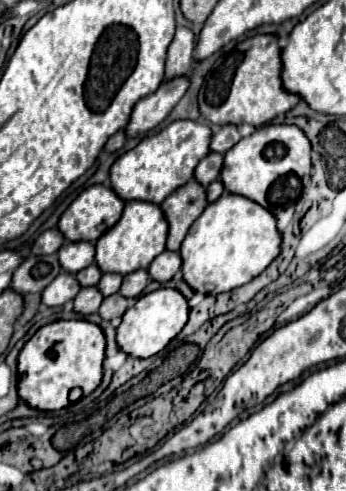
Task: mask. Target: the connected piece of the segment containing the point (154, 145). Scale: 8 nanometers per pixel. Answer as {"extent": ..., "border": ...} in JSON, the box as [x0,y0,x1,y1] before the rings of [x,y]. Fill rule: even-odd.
{"extent":[110,119,212,205],"border":[[[180,119],[170,123],[166,129],[144,137],[134,149],[126,151],[122,157],[116,159],[110,169],[112,189],[124,201],[140,199],[160,205],[172,191],[176,191],[194,177],[194,169],[200,159],[210,153],[210,139],[212,131],[204,123],[192,119]]]}

